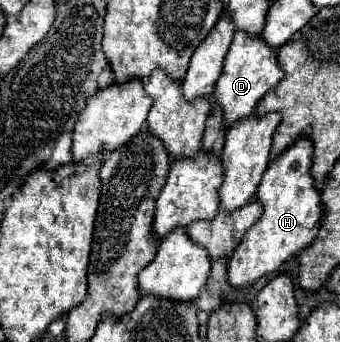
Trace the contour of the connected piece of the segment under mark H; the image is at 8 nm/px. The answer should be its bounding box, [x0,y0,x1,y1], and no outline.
[228,136,324,288]

